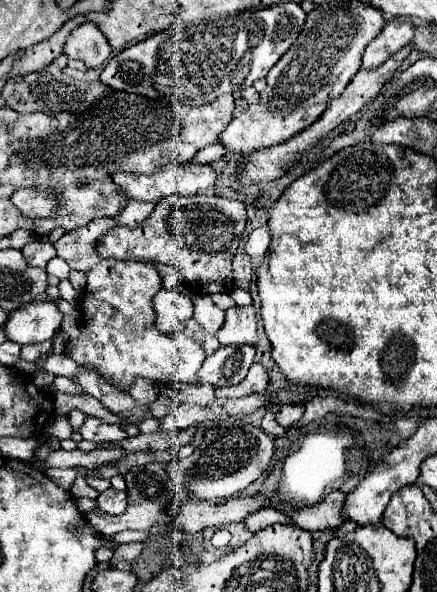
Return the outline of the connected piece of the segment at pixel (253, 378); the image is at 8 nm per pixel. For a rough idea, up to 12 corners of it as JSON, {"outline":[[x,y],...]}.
{"outline":[[254,363],[242,383],[218,389],[218,397],[264,393],[268,371]]}

